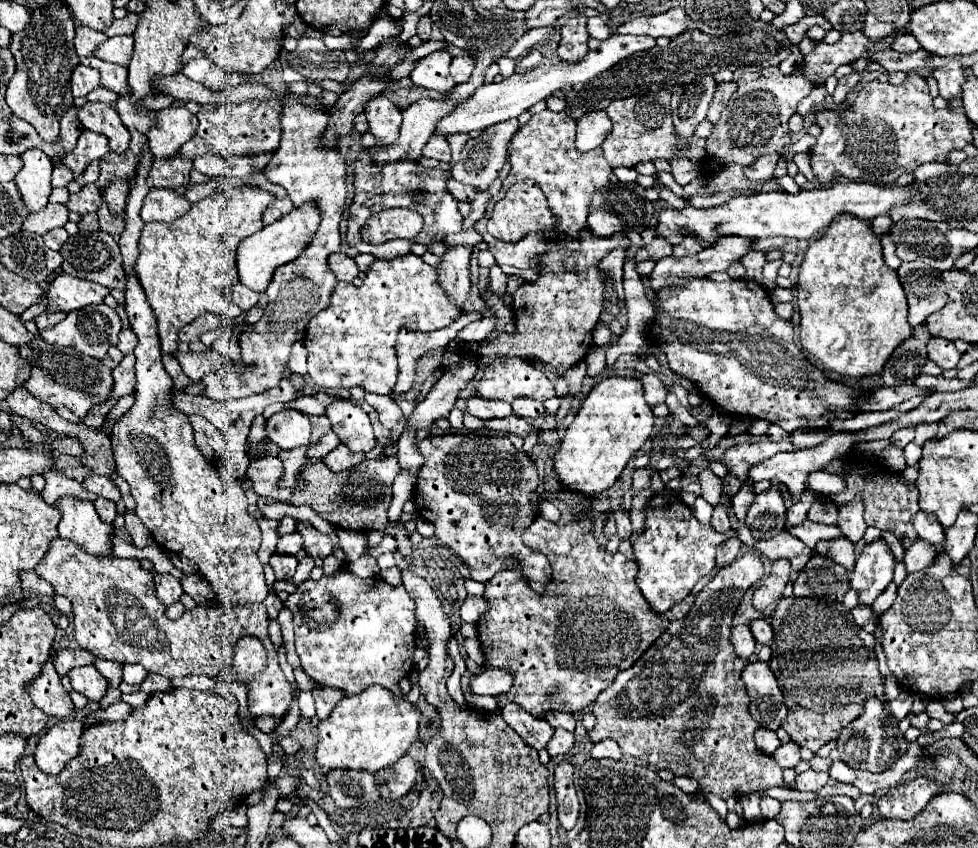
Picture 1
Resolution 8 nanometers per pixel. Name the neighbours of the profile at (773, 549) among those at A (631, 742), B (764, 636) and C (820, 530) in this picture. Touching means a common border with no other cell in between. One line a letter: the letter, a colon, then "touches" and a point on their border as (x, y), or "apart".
A: touches (754, 548)
B: apart
C: touches (801, 540)

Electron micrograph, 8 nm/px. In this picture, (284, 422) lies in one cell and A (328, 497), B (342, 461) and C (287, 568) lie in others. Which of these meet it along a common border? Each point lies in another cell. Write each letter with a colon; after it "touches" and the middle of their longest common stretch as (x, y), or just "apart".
A: apart
B: apart
C: apart

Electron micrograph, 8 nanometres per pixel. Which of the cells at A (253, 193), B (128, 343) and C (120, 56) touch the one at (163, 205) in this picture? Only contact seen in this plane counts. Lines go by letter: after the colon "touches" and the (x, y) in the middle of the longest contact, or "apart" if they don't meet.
A: touches (170, 221)
B: apart
C: apart

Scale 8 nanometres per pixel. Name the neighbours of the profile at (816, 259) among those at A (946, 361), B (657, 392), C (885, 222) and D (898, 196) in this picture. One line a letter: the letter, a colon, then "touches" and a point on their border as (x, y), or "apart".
A: apart
B: apart
C: touches (873, 231)
D: touches (840, 214)

